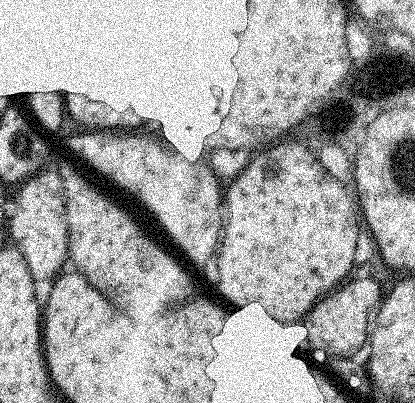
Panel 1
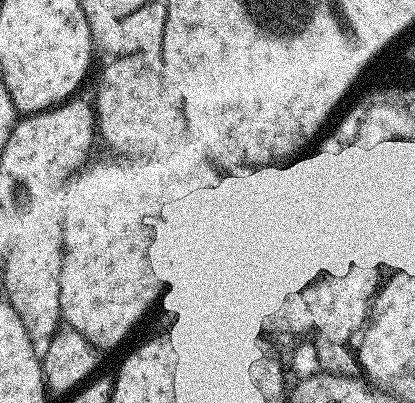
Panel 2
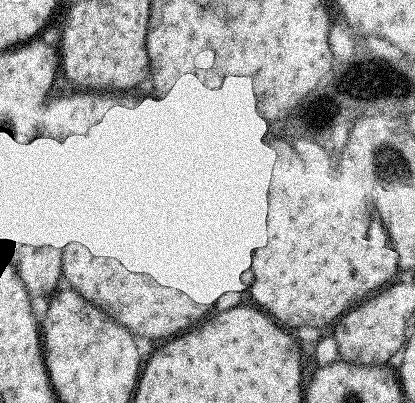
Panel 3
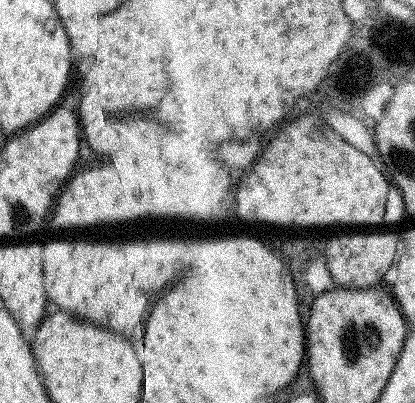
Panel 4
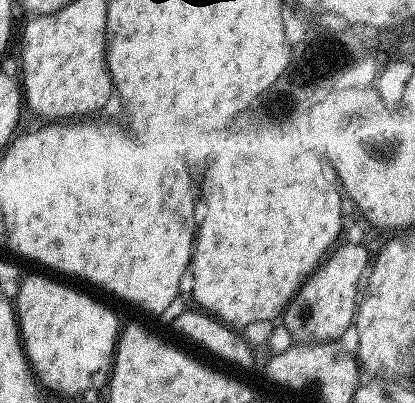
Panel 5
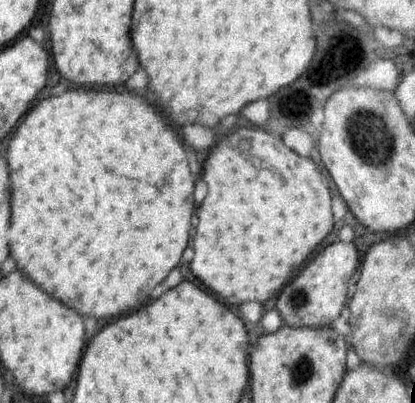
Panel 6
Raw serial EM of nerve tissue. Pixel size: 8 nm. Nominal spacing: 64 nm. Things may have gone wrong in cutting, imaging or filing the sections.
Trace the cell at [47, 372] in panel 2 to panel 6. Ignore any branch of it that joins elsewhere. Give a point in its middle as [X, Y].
[41, 341]

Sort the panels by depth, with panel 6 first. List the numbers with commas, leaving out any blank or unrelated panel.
6, 5, 1, 3, 2, 4

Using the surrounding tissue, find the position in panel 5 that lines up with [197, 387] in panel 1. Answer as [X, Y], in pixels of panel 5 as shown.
[180, 376]

